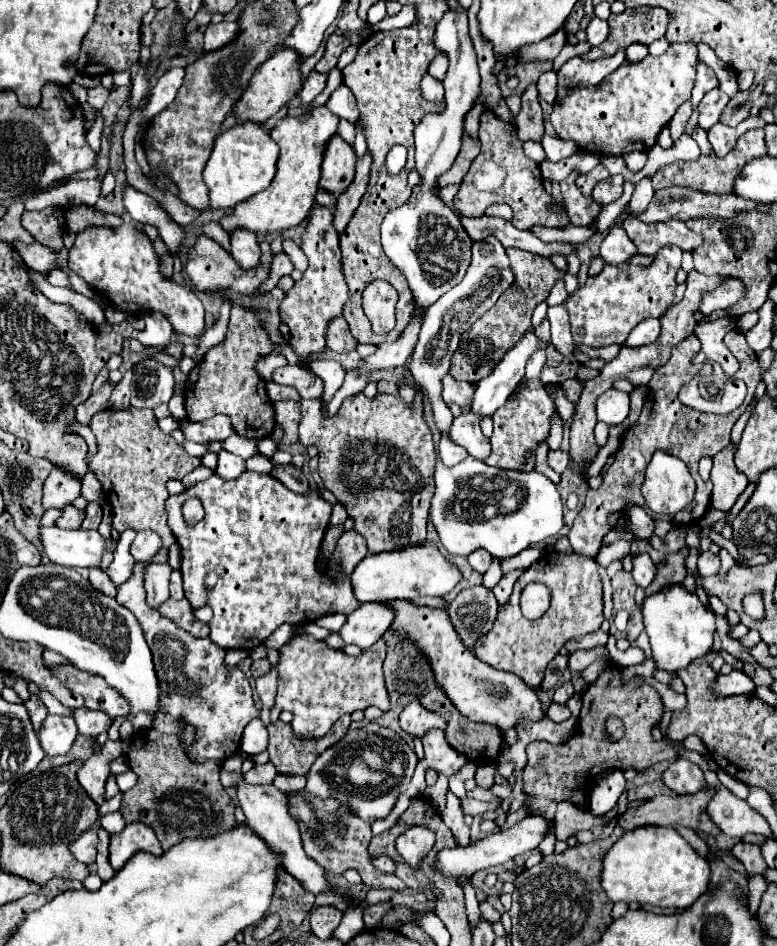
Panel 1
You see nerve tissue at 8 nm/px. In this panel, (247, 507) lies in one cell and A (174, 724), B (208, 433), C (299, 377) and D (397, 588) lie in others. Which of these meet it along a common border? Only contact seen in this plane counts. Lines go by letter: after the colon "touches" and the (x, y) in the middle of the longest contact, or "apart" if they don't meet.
A: touches (217, 644)
B: apart
C: apart
D: touches (353, 592)

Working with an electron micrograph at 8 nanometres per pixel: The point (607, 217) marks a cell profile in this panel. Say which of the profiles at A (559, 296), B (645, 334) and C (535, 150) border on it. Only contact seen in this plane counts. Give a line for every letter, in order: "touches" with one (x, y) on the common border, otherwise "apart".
A: apart
B: apart
C: apart

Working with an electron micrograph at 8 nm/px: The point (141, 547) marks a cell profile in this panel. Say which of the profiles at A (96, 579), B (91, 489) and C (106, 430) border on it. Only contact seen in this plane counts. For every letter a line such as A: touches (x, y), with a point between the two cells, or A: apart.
A: apart
B: apart
C: touches (153, 531)

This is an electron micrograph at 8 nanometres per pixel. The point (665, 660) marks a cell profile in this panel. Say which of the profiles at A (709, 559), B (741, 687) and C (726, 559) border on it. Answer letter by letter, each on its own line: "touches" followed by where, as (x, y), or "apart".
A: apart
B: apart
C: apart

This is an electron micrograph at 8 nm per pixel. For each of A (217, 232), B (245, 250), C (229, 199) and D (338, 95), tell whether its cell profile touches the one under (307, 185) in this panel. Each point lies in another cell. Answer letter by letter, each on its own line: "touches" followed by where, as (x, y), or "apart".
A: touches (223, 229)
B: touches (245, 229)
C: touches (273, 176)
D: touches (331, 112)

